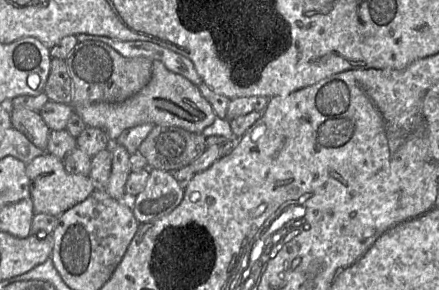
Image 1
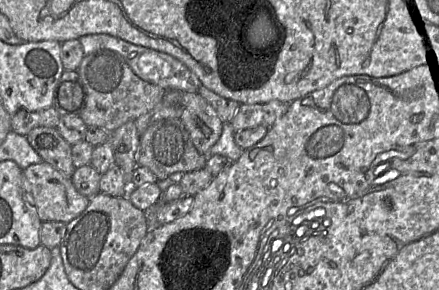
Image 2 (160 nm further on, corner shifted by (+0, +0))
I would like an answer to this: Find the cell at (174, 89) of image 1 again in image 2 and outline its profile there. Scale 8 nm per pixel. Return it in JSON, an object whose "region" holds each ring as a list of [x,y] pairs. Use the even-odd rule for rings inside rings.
{"region":[[[183,92],[180,107],[180,120],[192,143],[207,157],[221,136],[222,120],[215,109],[197,92]]]}

